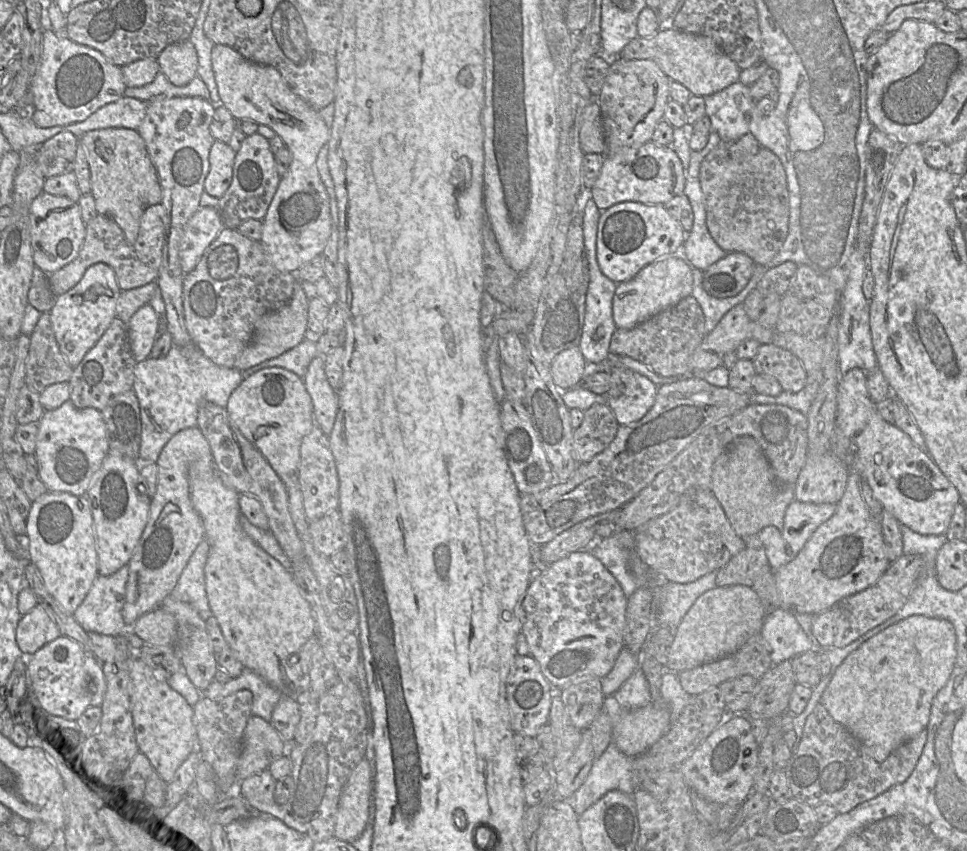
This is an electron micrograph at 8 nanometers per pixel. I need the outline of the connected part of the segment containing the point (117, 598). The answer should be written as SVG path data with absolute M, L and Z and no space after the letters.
M127 565L114 574L97 576L84 601L73 614L88 633L122 636L131 632L122 614L129 574Z

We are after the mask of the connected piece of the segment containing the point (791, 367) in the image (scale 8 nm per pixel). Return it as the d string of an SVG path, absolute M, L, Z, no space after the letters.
M772 342L761 344L751 361L757 374L774 378L786 392L796 393L805 386L807 373L801 361Z

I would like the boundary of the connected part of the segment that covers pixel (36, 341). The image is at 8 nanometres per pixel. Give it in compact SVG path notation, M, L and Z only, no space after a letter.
M50 312L42 313L30 335L26 387L41 393L55 383L69 382L73 369L60 351L53 332Z

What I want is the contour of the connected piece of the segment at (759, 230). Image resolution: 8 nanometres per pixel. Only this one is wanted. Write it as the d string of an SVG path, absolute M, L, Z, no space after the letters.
M720 142L704 158L700 166L700 184L705 198L707 228L725 252L743 253L751 258L754 264L767 265L779 252L788 234L789 192L786 172L780 159L764 147L760 147L757 154L744 161L734 161L729 155L730 144Z

